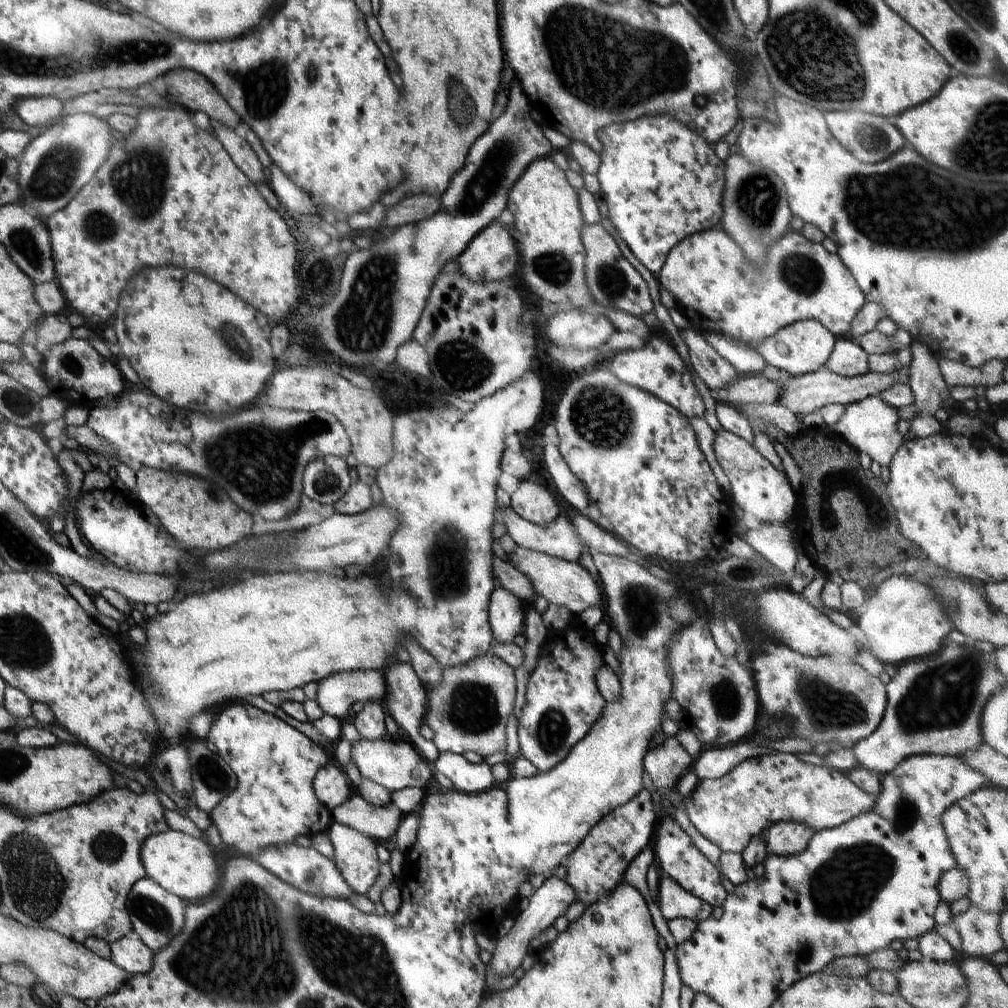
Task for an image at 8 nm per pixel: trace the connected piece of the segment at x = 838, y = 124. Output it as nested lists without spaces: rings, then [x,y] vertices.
[[[826,111],[823,116],[830,133],[860,163],[875,164],[887,160],[890,156],[908,146],[902,132],[899,132],[894,124],[890,124],[887,117],[850,111]]]

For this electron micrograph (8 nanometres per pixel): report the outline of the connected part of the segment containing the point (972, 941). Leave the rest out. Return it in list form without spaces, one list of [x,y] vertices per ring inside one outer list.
[[[971,905],[966,912],[952,916],[952,923],[968,956],[990,960],[992,954],[1005,949],[1000,933],[1000,915],[984,912]]]

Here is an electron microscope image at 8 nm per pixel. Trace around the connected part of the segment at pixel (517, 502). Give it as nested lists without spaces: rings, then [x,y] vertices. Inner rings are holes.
[[[522,479],[511,495],[511,507],[518,516],[534,525],[548,525],[558,519],[560,508],[542,486]]]

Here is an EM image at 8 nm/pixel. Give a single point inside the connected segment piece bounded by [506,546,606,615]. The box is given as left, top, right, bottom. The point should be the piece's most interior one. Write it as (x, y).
(564, 583)

